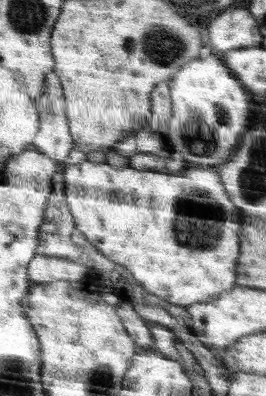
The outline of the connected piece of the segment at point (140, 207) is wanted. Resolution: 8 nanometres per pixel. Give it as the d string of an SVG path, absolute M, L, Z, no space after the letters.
M84 161L83 164L75 166L64 166L63 172L66 177L69 190L69 207L76 218L77 226L89 236L89 240L105 256L115 262L124 264L135 275L135 279L143 284L149 292L156 294L169 302L185 305L197 305L197 302L207 302L217 298L219 294L227 293L238 287L238 269L241 262L241 233L245 228L245 222L241 222L242 209L233 202L233 197L228 193L221 174L213 168L193 168L183 174L165 174L165 172L147 172L147 170L135 170L135 168L113 168L111 164L95 164L95 162Z

